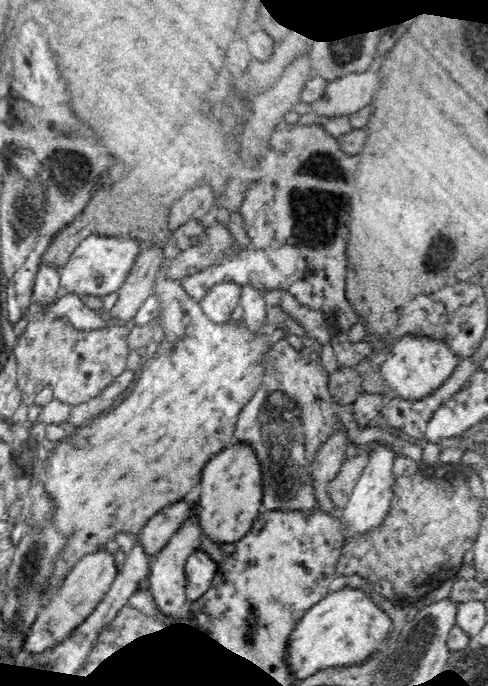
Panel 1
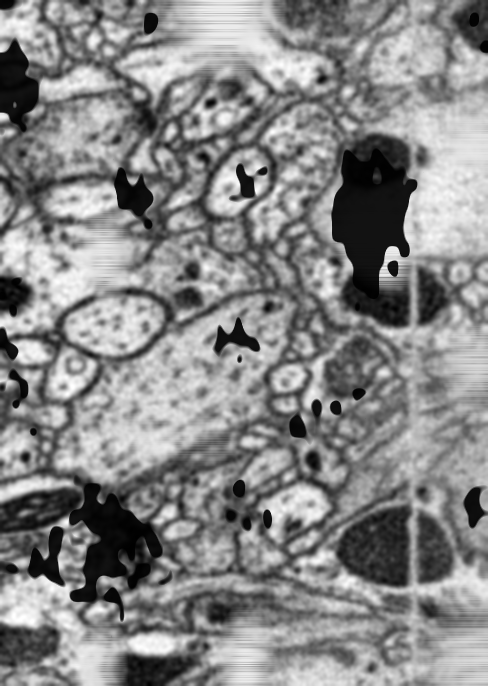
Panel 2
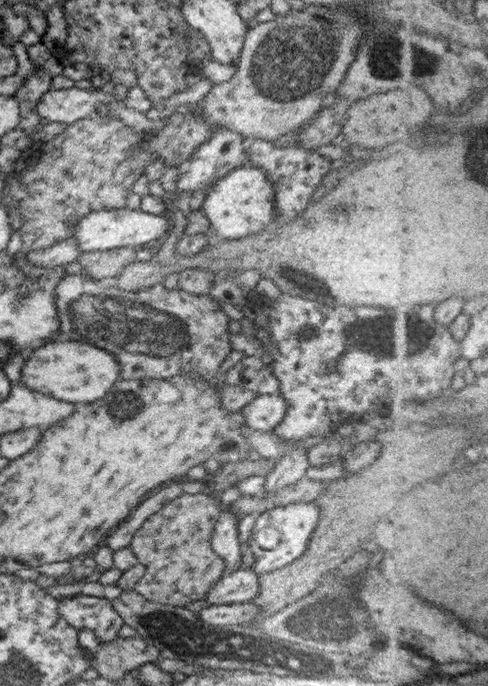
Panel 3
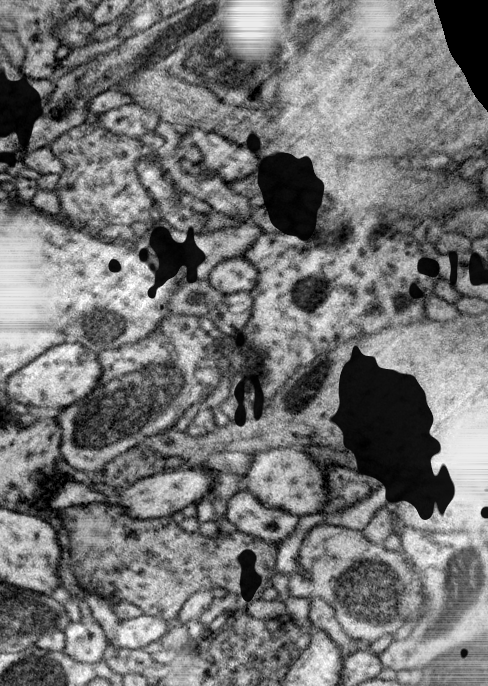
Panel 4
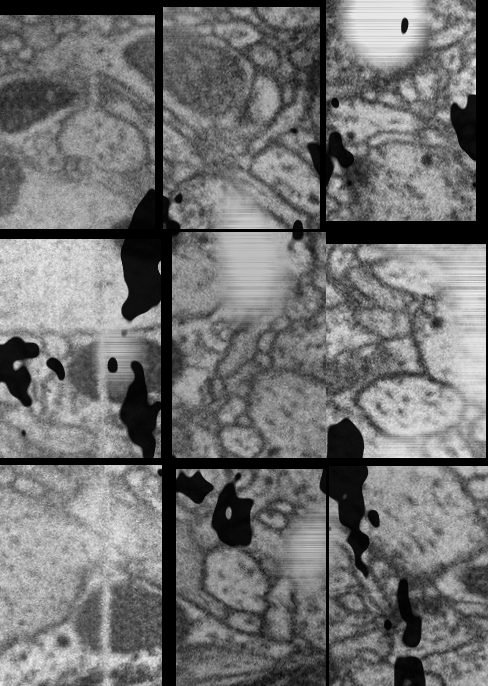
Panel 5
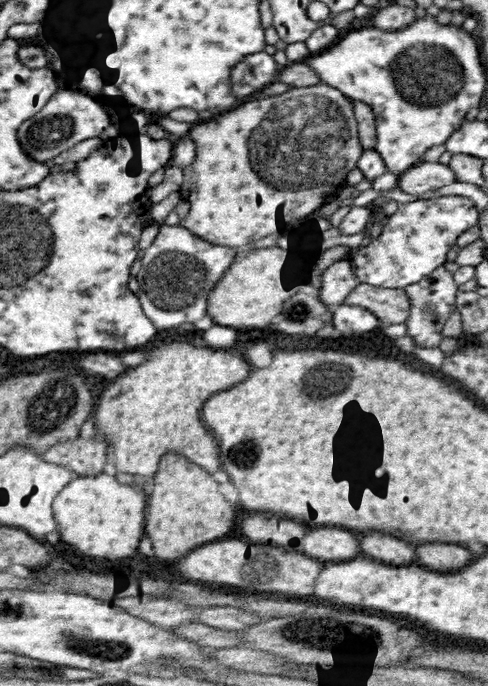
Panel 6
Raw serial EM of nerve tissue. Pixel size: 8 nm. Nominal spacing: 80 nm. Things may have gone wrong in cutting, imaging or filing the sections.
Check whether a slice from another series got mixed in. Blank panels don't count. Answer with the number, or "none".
6

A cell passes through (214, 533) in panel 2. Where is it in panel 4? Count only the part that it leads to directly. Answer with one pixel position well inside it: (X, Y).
(99, 186)

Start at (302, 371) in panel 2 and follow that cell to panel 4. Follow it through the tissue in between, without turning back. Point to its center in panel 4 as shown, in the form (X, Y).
(234, 274)

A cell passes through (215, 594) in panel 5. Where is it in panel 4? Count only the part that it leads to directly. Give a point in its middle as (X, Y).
(230, 162)

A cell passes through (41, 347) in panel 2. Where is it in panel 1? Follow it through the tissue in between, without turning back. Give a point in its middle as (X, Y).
(200, 568)

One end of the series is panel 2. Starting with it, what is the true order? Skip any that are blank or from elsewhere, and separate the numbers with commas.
2, 5, 1, 3, 4

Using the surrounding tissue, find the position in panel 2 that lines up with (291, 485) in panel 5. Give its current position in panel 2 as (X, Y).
(240, 410)

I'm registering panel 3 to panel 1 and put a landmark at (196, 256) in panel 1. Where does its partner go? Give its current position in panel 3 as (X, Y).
(307, 446)

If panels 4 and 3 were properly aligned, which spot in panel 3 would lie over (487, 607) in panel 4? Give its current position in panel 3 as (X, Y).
(392, 12)

